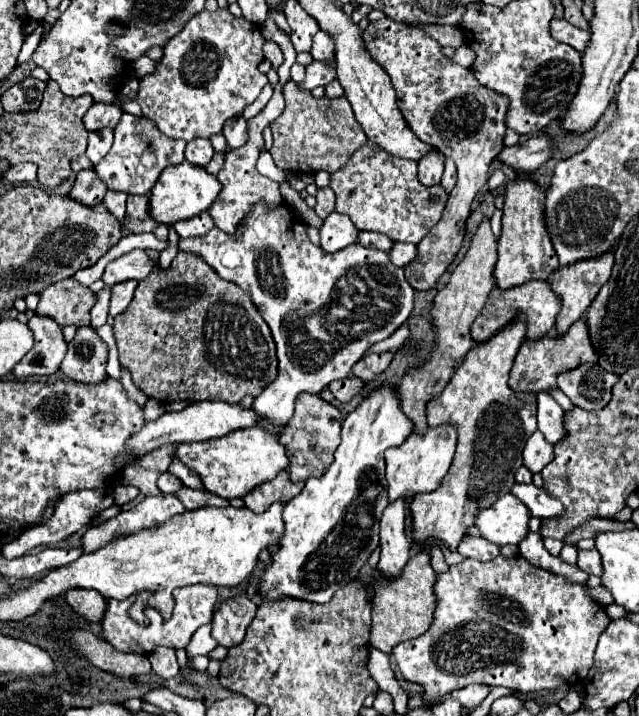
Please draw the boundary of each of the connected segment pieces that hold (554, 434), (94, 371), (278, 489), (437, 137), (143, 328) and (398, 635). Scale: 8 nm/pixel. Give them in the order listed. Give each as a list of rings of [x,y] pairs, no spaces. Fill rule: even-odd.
[[[549,393],[537,395],[537,421],[539,421],[539,431],[545,435],[549,443],[555,445],[563,439],[565,435],[563,409]]]
[[[85,325],[77,329],[75,339],[69,343],[69,351],[61,363],[61,371],[65,377],[83,381],[83,383],[99,383],[107,377],[107,345],[95,333],[93,327]]]
[[[279,471],[279,475],[267,483],[257,485],[255,489],[251,489],[245,497],[243,503],[255,511],[255,513],[263,513],[267,507],[271,507],[271,503],[275,501],[283,501],[287,503],[289,499],[293,499],[295,495],[299,495],[299,491],[303,489],[303,485],[295,485],[287,471]]]
[[[371,21],[363,31],[363,41],[371,57],[389,73],[393,89],[397,93],[399,109],[407,119],[407,125],[415,135],[431,147],[439,147],[445,157],[455,159],[457,163],[457,185],[449,195],[449,203],[443,211],[439,225],[435,225],[417,245],[417,257],[407,263],[405,277],[413,289],[431,289],[437,279],[445,273],[447,265],[455,259],[463,235],[465,221],[471,213],[471,203],[479,189],[489,181],[489,167],[505,147],[503,137],[507,131],[505,119],[509,111],[507,95],[493,93],[491,89],[477,85],[473,71],[453,63],[441,53],[441,47],[423,31],[391,21]]]
[[[179,251],[177,257],[171,263],[171,269],[163,271],[161,267],[155,267],[143,281],[139,281],[139,285],[135,289],[135,297],[131,301],[131,307],[127,307],[127,311],[123,311],[123,315],[115,317],[113,331],[115,331],[115,339],[117,339],[117,347],[119,347],[119,361],[121,361],[121,365],[129,367],[137,387],[141,387],[147,395],[155,397],[161,403],[165,403],[165,401],[181,401],[183,397],[189,397],[189,401],[225,401],[225,403],[237,405],[245,395],[251,395],[251,397],[261,395],[263,389],[267,389],[275,381],[275,377],[277,377],[275,341],[273,341],[273,335],[269,331],[269,325],[263,321],[263,317],[259,315],[257,307],[251,303],[251,299],[249,299],[249,295],[245,291],[241,291],[235,283],[221,279],[217,275],[217,271],[205,259],[201,259],[195,253]]]
[[[417,551],[409,557],[407,565],[403,567],[403,573],[399,577],[383,577],[377,573],[377,567],[373,571],[371,579],[371,591],[373,591],[373,623],[371,623],[371,647],[389,653],[395,643],[401,643],[401,639],[413,639],[415,635],[421,635],[431,625],[431,611],[435,609],[435,595],[431,591],[435,583],[435,571],[429,563],[429,555],[425,551]]]

